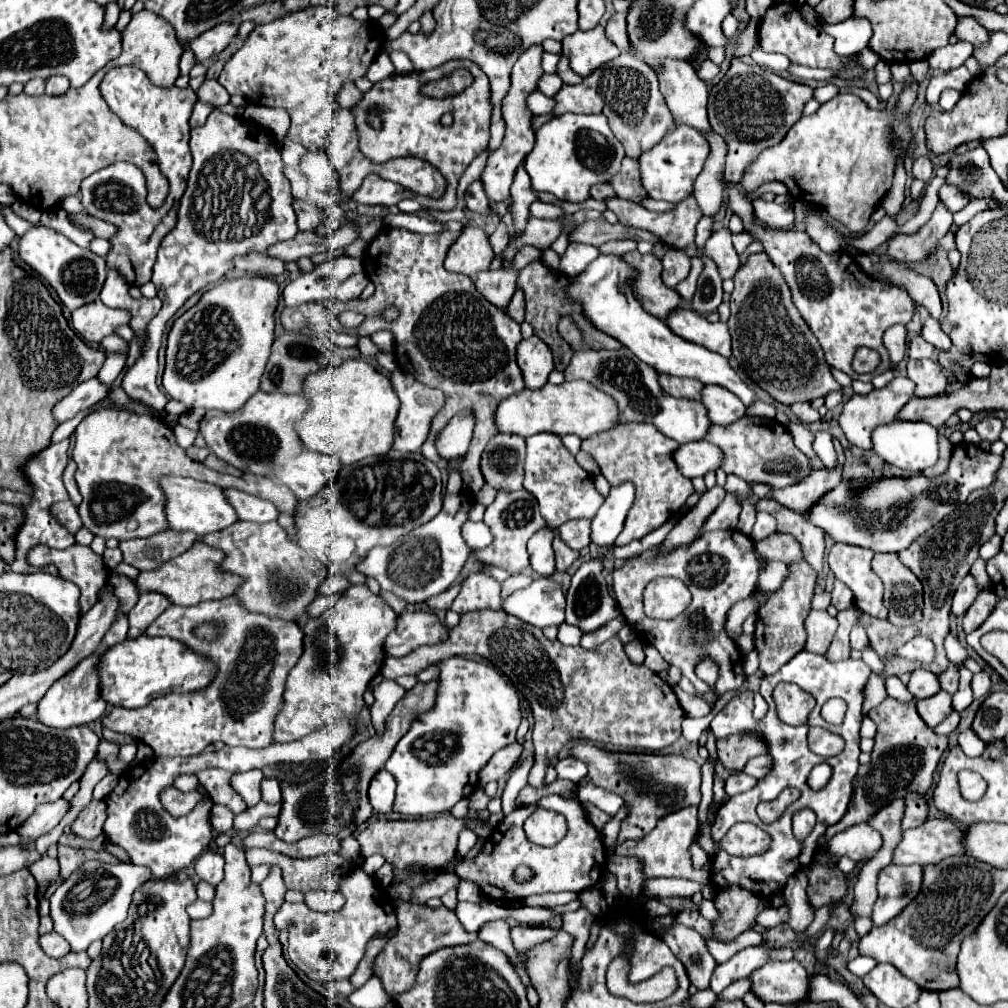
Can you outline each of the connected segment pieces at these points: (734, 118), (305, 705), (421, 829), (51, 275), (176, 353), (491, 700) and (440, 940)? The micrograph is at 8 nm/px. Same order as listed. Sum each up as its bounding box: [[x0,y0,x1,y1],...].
[[708,59,812,183],[274,585,396,743],[356,813,466,879],[18,227,106,311],[162,277,280,411],[386,657,520,815],[374,901,478,995]]

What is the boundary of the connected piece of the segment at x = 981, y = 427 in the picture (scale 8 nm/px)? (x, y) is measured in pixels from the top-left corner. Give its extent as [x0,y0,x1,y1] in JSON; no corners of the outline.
[976,415,1002,443]

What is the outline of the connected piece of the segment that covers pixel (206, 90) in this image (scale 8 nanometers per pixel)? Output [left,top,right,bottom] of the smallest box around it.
[198,79,230,109]

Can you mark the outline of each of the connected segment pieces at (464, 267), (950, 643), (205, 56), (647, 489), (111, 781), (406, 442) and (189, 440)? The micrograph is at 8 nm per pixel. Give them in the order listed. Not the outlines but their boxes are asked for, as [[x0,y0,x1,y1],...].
[[444,227,494,277],[944,635,966,663],[190,23,238,61],[582,423,694,546],[94,773,118,799],[390,369,446,451],[174,425,196,449]]

